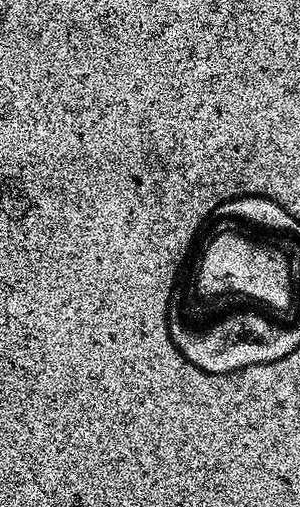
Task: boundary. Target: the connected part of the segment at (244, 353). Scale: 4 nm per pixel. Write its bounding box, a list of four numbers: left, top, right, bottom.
[173,312,274,374]

